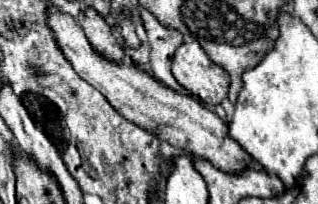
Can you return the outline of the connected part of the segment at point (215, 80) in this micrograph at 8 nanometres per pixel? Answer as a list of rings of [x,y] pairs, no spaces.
[[[198,41],[182,43],[176,49],[172,73],[184,89],[200,97],[206,105],[218,105],[226,99],[230,77],[220,65],[210,61]]]

